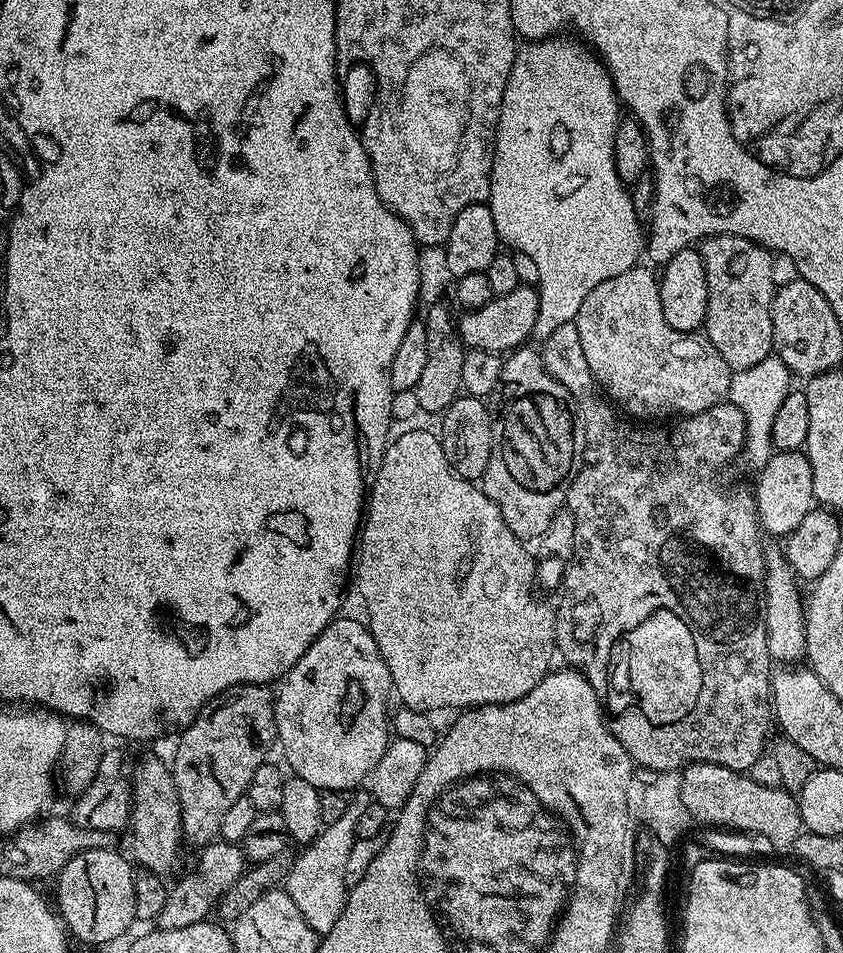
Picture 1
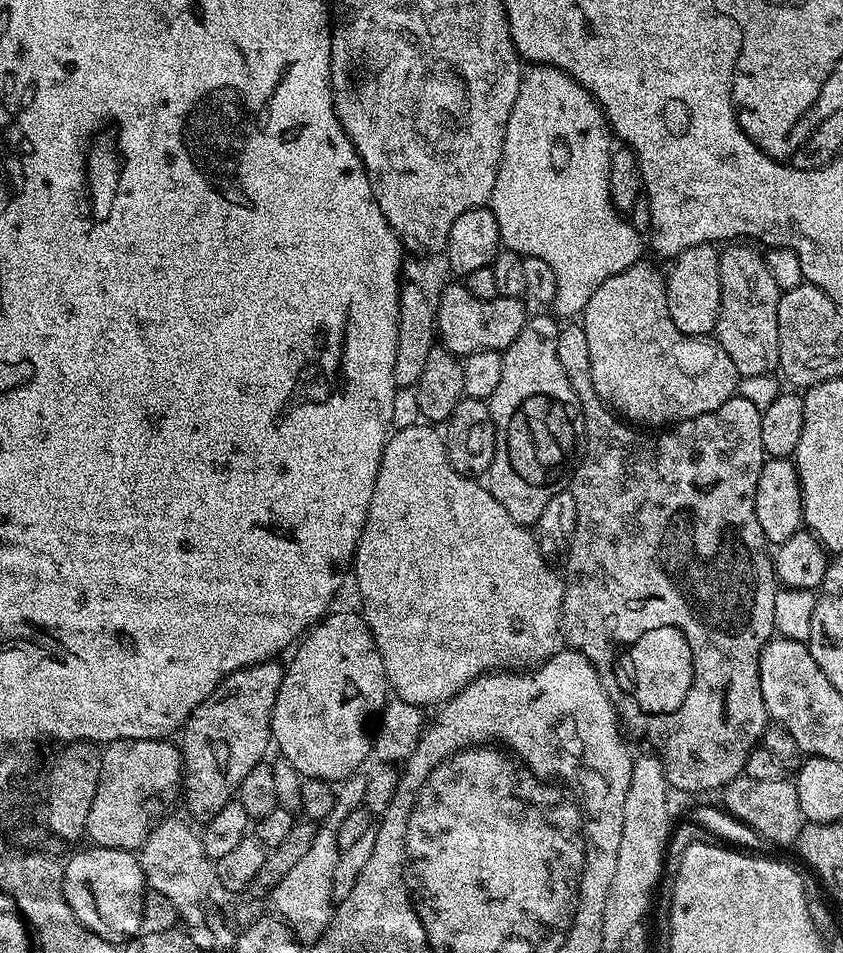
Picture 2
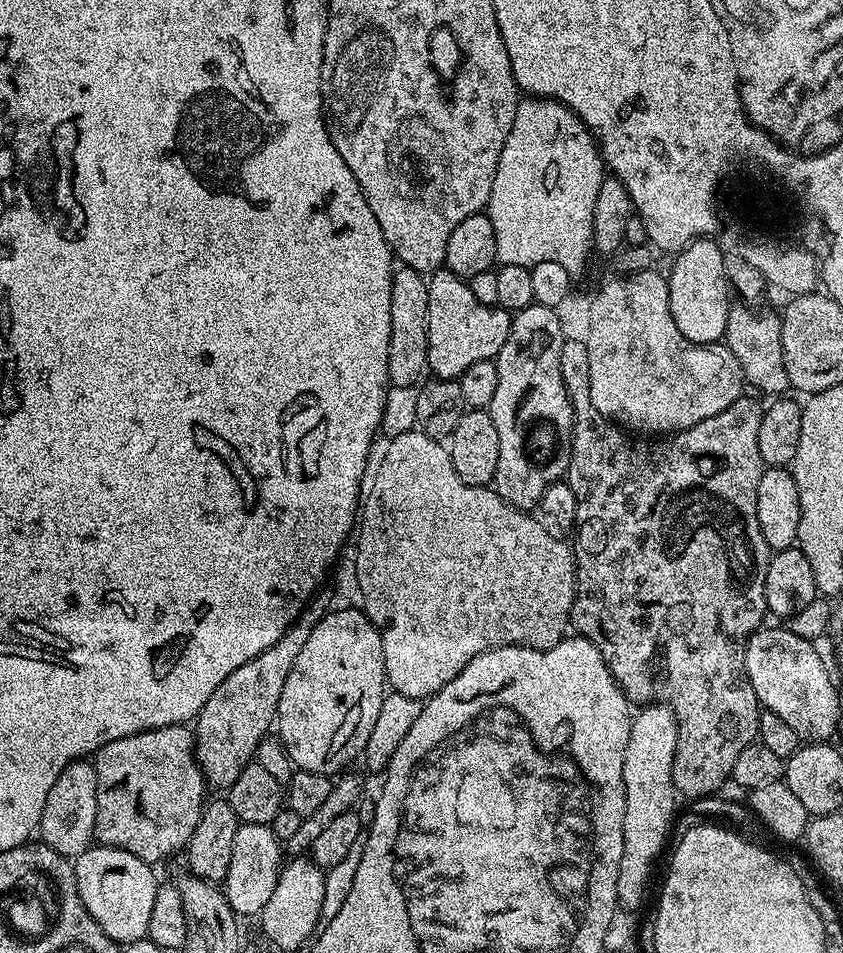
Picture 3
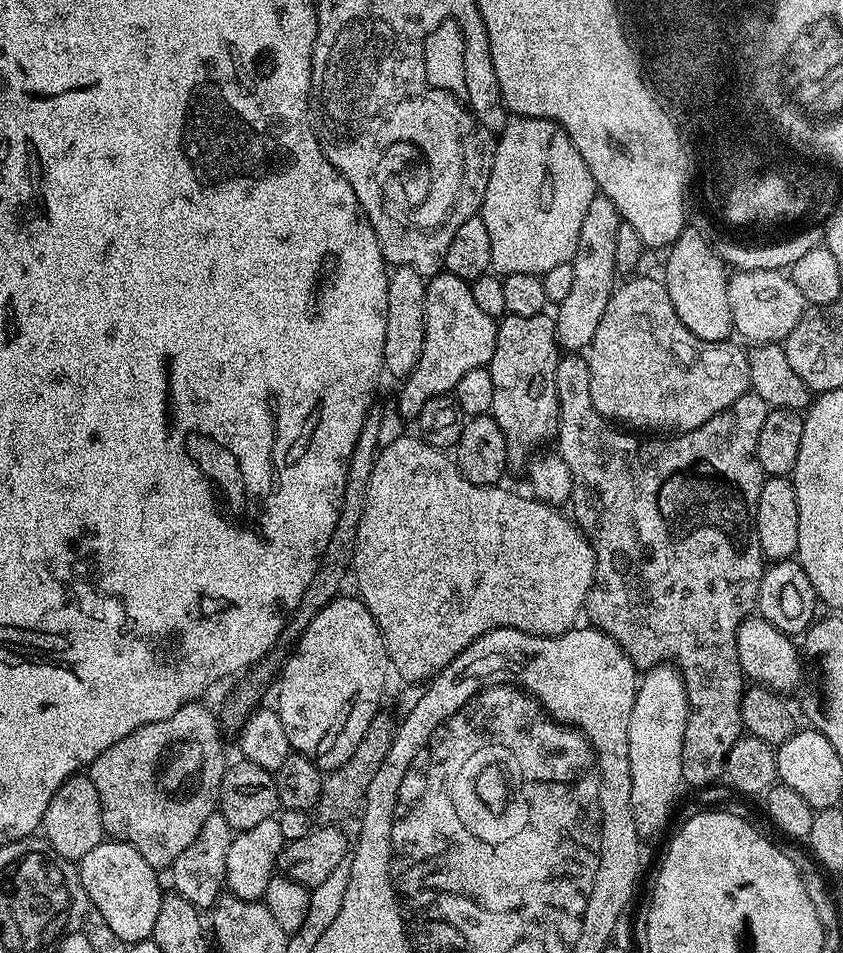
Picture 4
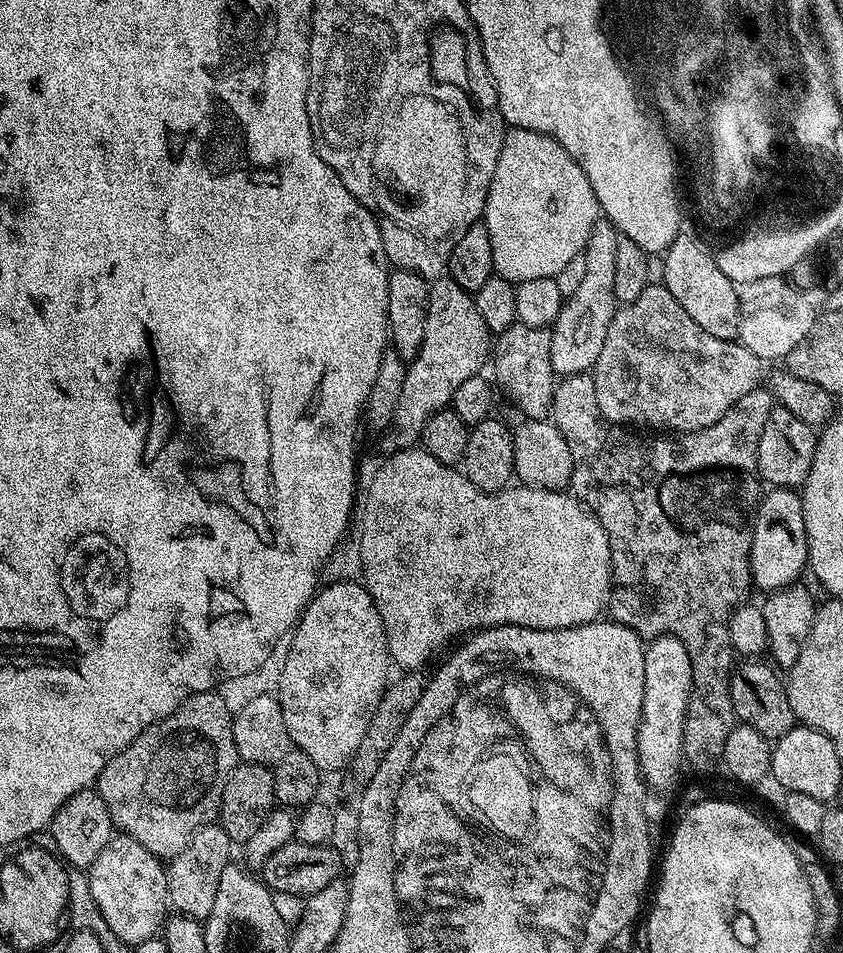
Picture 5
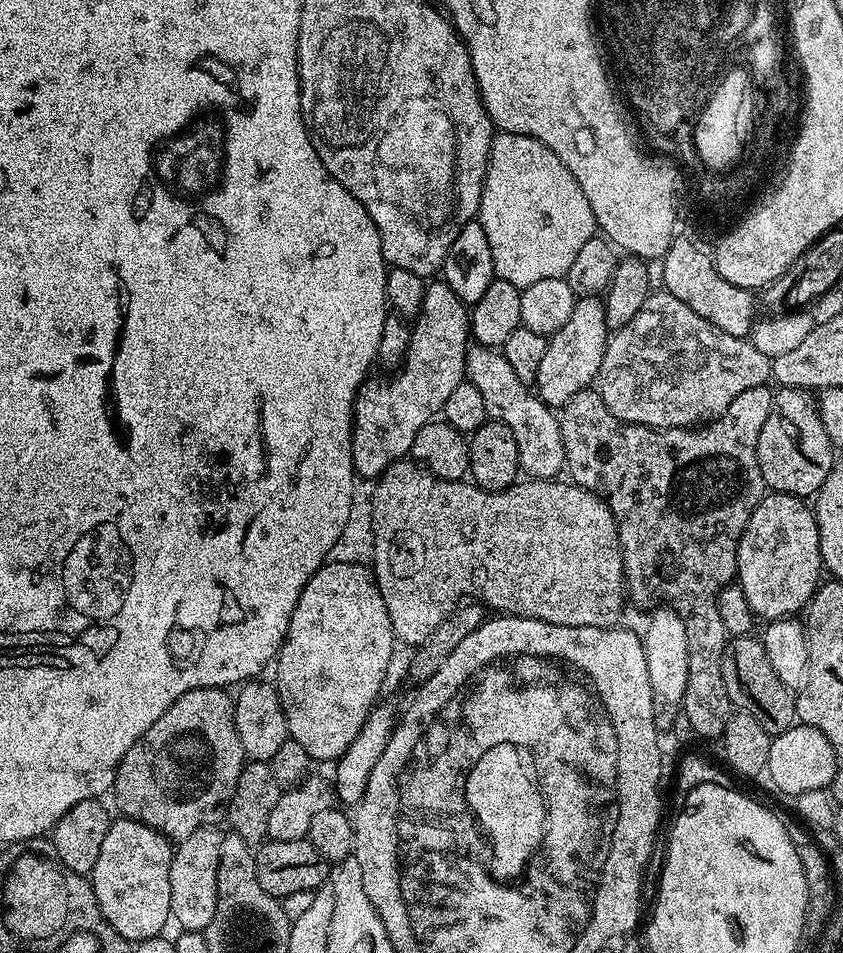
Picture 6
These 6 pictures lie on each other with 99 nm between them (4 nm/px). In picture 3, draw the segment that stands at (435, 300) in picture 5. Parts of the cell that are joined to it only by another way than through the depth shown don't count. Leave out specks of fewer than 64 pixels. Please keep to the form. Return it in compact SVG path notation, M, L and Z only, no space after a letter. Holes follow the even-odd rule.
M450 289L448 297L441 304L439 301L438 308L444 311L440 316L440 328L436 322L428 325L428 346L432 349L428 354L428 367L435 370L439 366L440 356L436 347L440 344L441 354L448 356L447 375L452 378L459 377L464 368L474 362L495 358L512 329L513 313L506 308L478 302L478 298L466 290Z

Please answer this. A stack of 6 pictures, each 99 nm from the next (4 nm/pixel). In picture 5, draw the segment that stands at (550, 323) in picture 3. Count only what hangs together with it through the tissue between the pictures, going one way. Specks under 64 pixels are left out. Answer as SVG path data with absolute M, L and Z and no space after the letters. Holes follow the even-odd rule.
M512 320L495 333L486 375L502 402L518 419L530 426L547 421L552 414L552 399L557 373L552 363L552 338L547 327L526 326Z

